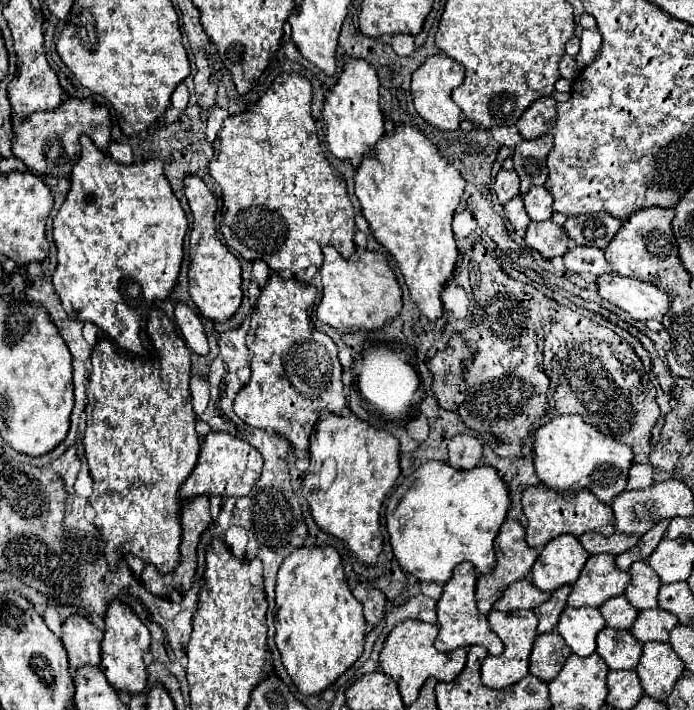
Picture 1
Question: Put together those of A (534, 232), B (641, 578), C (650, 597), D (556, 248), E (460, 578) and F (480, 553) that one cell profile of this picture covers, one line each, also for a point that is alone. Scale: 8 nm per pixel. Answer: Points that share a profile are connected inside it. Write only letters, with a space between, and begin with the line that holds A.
A D
B C
E
F

